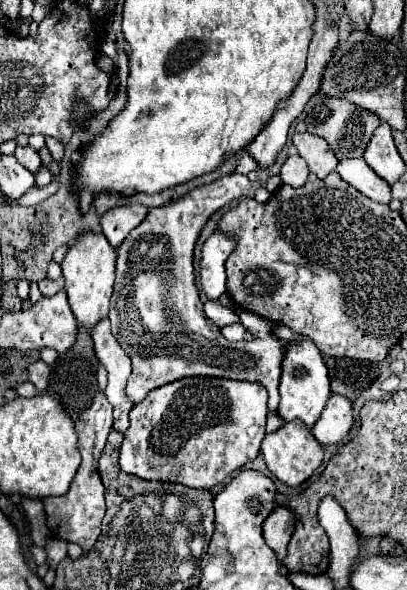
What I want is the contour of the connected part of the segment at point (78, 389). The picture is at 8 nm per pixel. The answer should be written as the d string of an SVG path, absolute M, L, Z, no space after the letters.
M78 330L78 340L74 342L74 346L60 354L58 360L52 364L52 376L50 376L50 384L48 384L48 394L58 400L62 404L62 408L66 410L66 414L72 418L72 420L78 420L78 416L90 406L92 402L92 396L98 388L98 382L96 382L96 364L98 364L98 358L94 354L94 348L92 348L92 338L90 338L90 332L88 330Z

